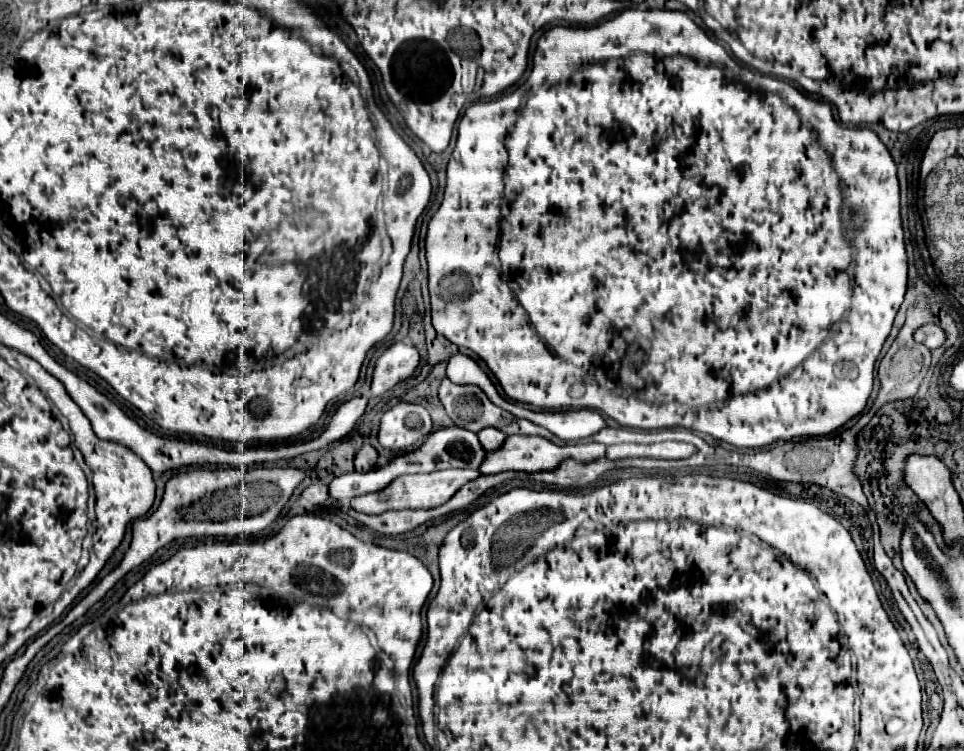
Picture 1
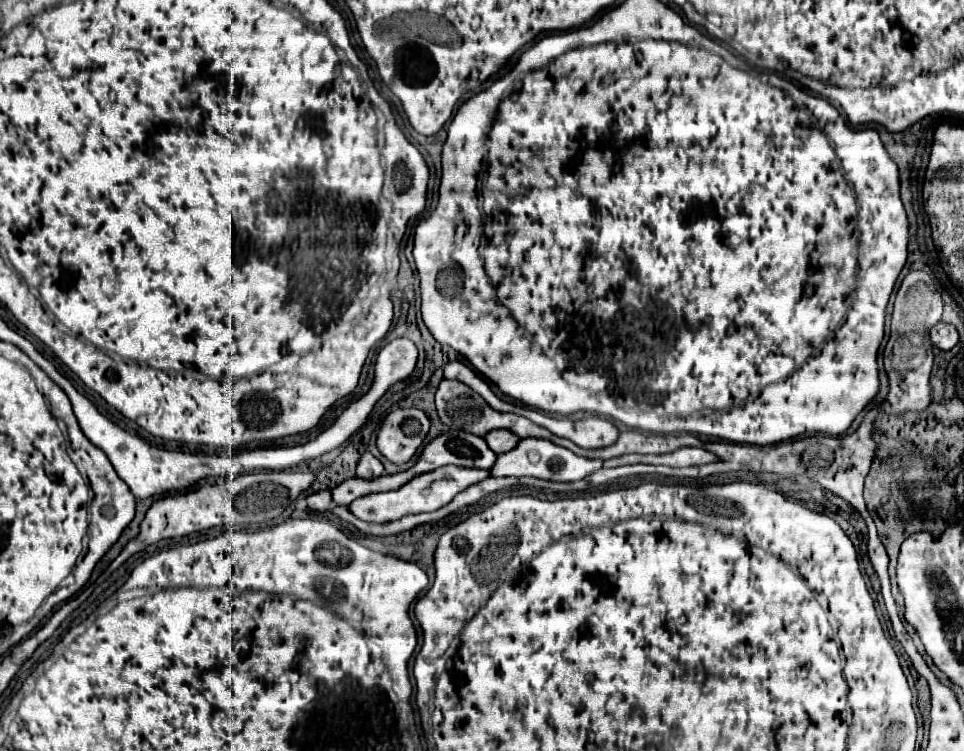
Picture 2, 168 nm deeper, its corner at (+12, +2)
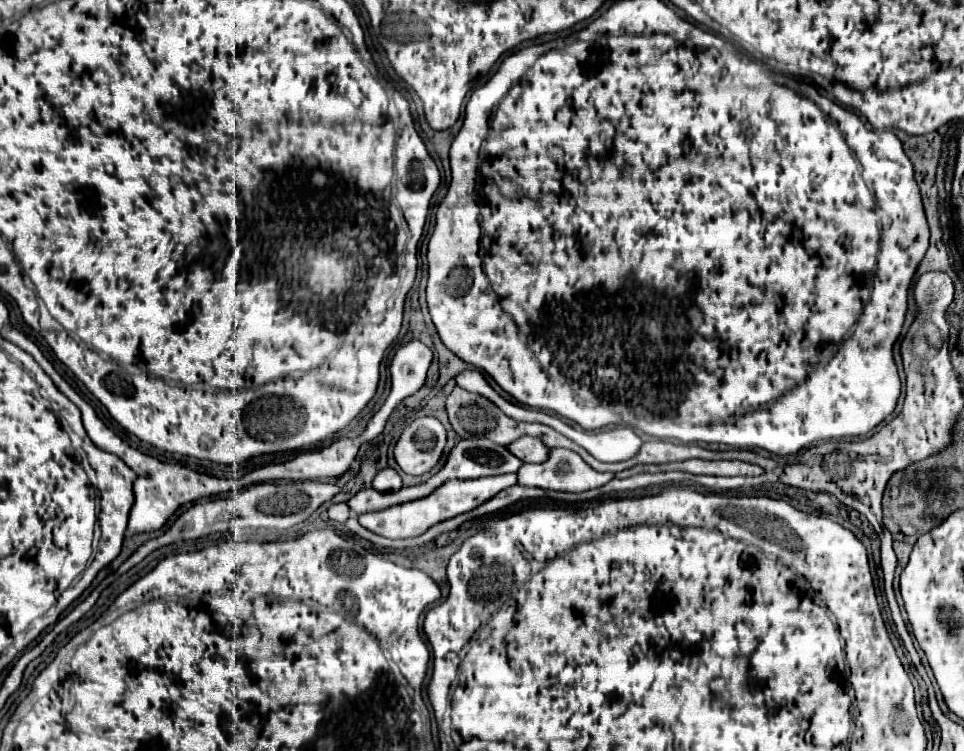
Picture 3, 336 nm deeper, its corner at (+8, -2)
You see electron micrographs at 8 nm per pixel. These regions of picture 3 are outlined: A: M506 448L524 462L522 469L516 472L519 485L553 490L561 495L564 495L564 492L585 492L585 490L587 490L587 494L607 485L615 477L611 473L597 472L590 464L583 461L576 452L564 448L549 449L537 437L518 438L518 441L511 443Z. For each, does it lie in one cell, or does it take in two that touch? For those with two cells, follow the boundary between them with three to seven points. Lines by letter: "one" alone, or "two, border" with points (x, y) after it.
A: two, border (550, 449), (549, 457), (541, 463), (524, 463)

